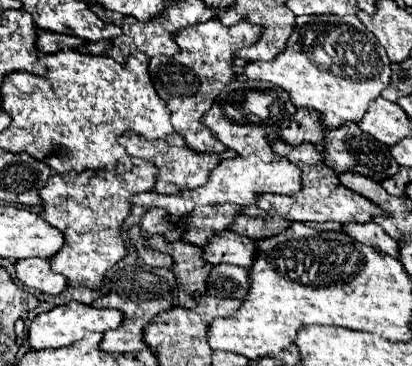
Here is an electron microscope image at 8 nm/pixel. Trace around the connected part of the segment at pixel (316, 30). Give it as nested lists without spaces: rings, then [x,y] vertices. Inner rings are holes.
[[[296,16],[288,50],[272,62],[248,62],[244,74],[282,86],[298,108],[318,110],[324,126],[334,130],[346,122],[360,122],[370,102],[390,86],[392,68],[386,50],[358,16]]]

